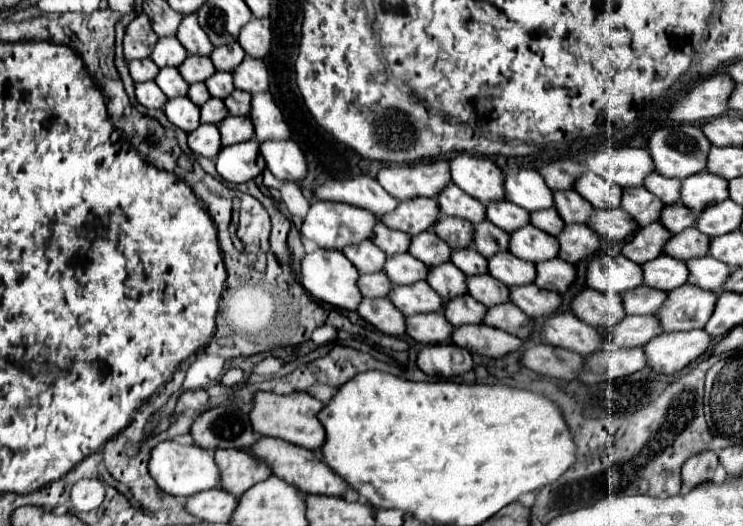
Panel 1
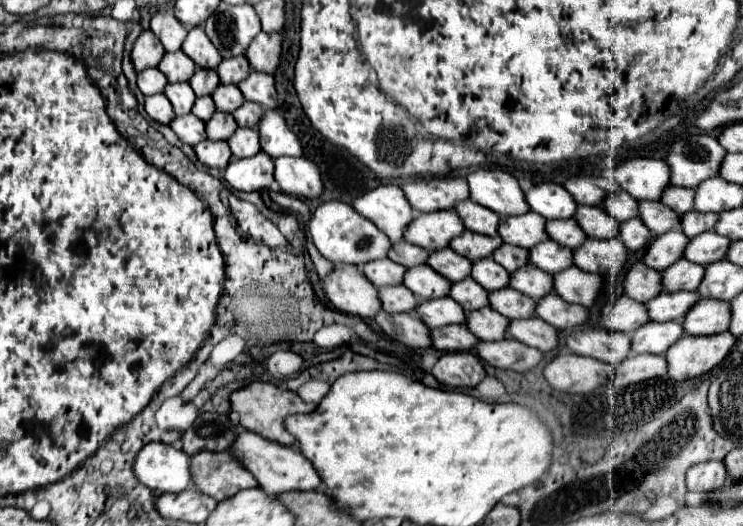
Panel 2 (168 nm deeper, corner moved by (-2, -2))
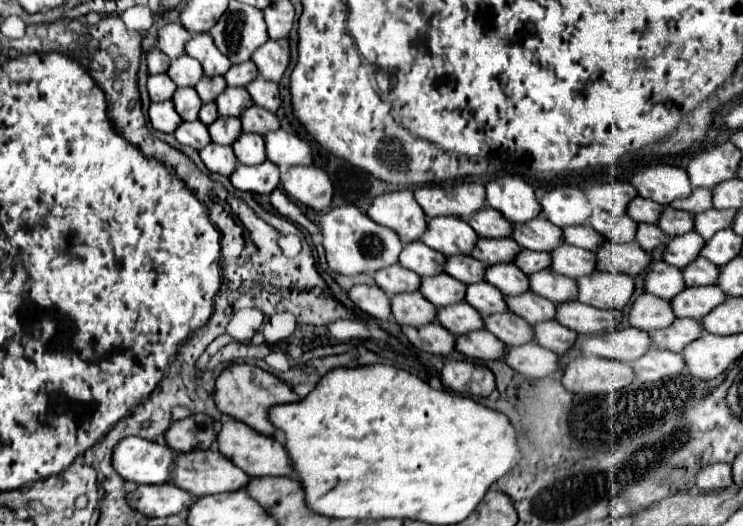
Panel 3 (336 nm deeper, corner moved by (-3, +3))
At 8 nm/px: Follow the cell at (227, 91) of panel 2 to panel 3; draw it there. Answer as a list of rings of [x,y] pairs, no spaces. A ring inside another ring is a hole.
[[[226,88],[218,98],[218,114],[220,116],[240,116],[242,110],[252,106],[250,94],[246,94],[246,88]]]

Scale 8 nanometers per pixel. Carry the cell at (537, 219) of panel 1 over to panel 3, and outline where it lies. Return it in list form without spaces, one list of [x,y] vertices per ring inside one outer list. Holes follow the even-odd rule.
[[[578,224],[578,226],[566,226],[564,232],[564,242],[578,246],[578,248],[586,248],[586,250],[596,250],[606,238],[602,238],[590,224]]]

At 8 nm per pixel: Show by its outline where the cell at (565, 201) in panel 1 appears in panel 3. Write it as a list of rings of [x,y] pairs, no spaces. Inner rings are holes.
[[[594,210],[588,224],[612,242],[630,242],[636,234],[636,222],[628,216],[612,216],[606,210]]]

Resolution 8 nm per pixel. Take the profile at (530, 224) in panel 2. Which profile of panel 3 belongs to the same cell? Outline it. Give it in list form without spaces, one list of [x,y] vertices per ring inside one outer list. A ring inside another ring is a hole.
[[[540,214],[540,216],[532,218],[530,222],[514,224],[512,226],[512,238],[522,248],[550,252],[562,244],[562,230]]]

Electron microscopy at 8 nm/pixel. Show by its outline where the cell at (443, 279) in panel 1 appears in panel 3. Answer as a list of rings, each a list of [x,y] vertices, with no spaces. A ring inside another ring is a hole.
[[[488,282],[470,284],[470,286],[466,288],[466,302],[468,302],[472,308],[476,308],[484,318],[490,316],[490,314],[508,310],[502,292],[498,292],[498,290],[496,290],[492,284],[488,284]]]

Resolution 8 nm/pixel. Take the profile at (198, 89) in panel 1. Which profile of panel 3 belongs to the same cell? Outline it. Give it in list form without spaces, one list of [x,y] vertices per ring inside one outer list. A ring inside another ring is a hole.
[[[206,102],[200,110],[200,120],[210,126],[214,122],[214,118],[218,118],[218,108],[216,108],[216,102]]]

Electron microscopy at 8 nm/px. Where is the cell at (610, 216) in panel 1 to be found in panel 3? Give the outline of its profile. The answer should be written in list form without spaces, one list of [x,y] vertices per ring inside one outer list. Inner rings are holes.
[[[638,224],[638,230],[636,230],[636,242],[646,250],[646,252],[652,252],[656,246],[660,244],[666,244],[668,242],[668,236],[662,234],[662,230],[656,226],[656,224]]]

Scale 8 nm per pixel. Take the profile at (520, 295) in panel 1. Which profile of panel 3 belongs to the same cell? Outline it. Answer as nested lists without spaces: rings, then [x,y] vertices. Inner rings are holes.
[[[578,300],[562,302],[556,306],[556,322],[578,334],[596,334],[608,330],[614,320],[620,318],[622,314],[618,310],[600,310],[594,306],[586,306]]]

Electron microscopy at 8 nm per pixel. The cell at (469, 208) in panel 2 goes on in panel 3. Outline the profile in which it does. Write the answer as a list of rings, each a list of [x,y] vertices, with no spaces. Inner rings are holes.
[[[484,206],[482,210],[470,214],[470,218],[466,220],[480,238],[506,238],[510,236],[510,228],[512,224],[502,218],[502,214],[490,206]]]

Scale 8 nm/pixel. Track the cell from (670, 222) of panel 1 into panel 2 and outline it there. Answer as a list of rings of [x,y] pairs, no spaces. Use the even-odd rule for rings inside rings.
[[[689,211],[681,215],[681,229],[683,233],[693,239],[705,231],[711,231],[717,223],[719,215],[717,213],[699,213],[699,211]]]

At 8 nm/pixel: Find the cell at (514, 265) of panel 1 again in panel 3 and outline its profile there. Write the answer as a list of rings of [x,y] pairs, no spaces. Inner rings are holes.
[[[546,268],[546,270],[540,270],[536,274],[530,274],[528,280],[530,280],[530,290],[532,292],[552,300],[554,304],[574,300],[576,294],[578,294],[576,282],[572,278],[568,278],[568,276],[562,276],[562,274],[554,272],[552,268]]]

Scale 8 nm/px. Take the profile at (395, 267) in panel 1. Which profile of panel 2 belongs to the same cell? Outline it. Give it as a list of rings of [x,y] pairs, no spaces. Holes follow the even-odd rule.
[[[429,265],[407,269],[405,287],[411,289],[419,299],[439,299],[449,295],[451,281],[433,271]]]

